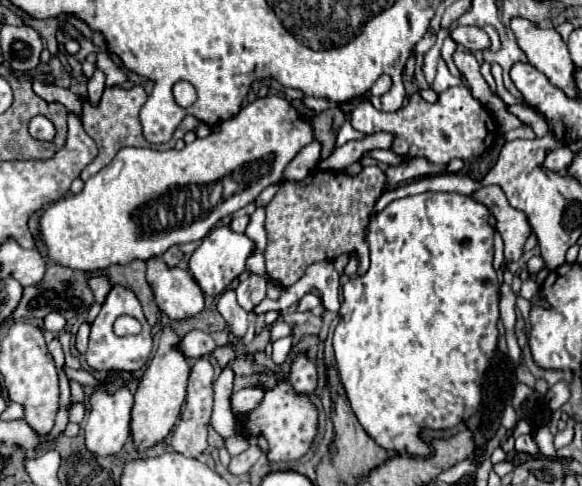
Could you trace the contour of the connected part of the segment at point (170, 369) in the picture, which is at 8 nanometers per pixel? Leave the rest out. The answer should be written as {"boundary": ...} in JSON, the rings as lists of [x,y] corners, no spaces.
{"boundary":[[[166,327],[160,335],[160,347],[158,347],[148,371],[140,379],[138,389],[134,393],[130,429],[132,429],[132,441],[134,441],[134,445],[138,445],[140,451],[152,449],[152,447],[166,441],[166,437],[174,429],[174,423],[180,415],[180,407],[182,407],[184,397],[186,397],[186,381],[188,381],[190,365],[188,365],[184,355],[172,351],[172,345],[176,341],[178,341],[176,333],[170,327]]]}

